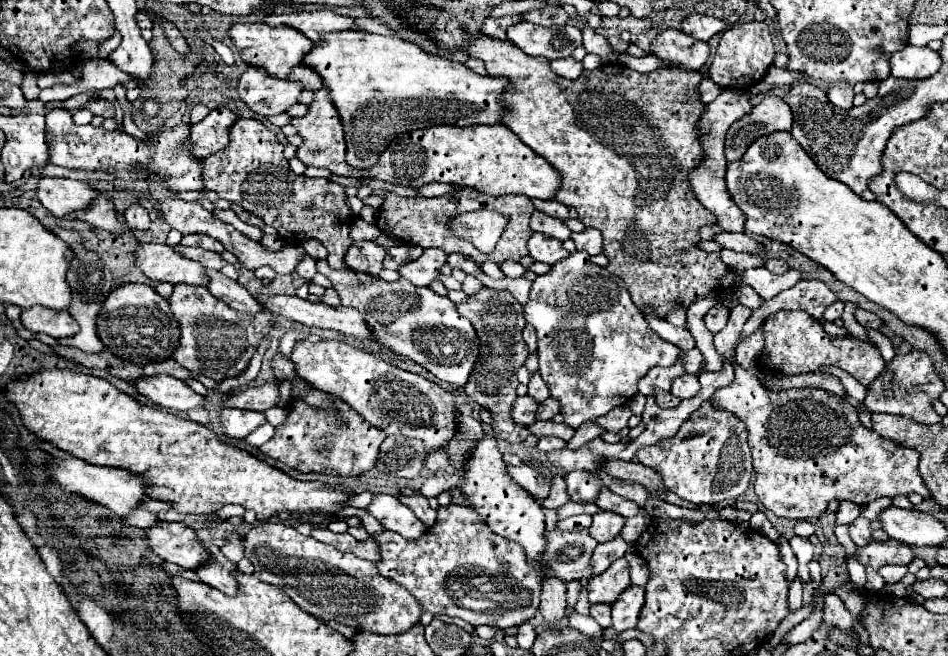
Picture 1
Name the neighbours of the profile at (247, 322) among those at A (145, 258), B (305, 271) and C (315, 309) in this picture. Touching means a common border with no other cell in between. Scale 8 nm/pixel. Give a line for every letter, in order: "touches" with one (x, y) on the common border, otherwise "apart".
A: touches (190, 284)
B: apart
C: touches (268, 310)

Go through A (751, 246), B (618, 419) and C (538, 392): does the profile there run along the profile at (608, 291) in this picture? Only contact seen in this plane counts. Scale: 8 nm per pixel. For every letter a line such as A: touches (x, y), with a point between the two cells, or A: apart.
A: apart
B: touches (609, 410)
C: touches (544, 382)

